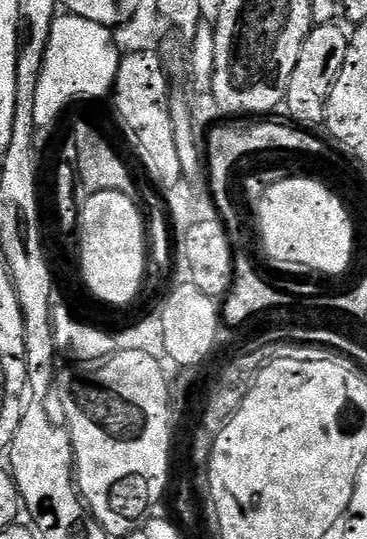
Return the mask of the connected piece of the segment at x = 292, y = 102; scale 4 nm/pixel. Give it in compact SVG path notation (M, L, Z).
M337 22L316 25L307 34L303 50L299 50L299 62L295 62L295 74L291 74L291 82L285 95L287 109L289 108L290 114L294 116L292 119L298 125L324 125L329 95L339 78L339 70L343 70L343 62L347 62L349 49L350 33L344 32L339 25Z

